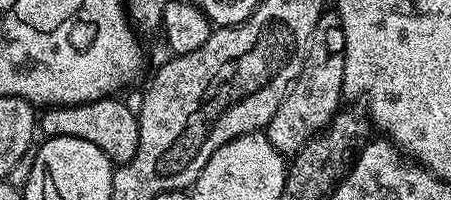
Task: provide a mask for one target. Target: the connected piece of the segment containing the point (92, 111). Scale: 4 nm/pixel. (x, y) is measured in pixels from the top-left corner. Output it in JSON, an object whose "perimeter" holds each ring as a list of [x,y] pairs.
{"perimeter":[[[113,95],[102,100],[93,100],[87,104],[63,104],[50,106],[40,116],[40,132],[43,137],[71,136],[84,138],[84,142],[92,142],[92,146],[100,146],[104,154],[115,165],[127,164],[136,154],[136,146],[140,142],[138,117],[135,109],[129,108],[122,100],[114,100]]]}

